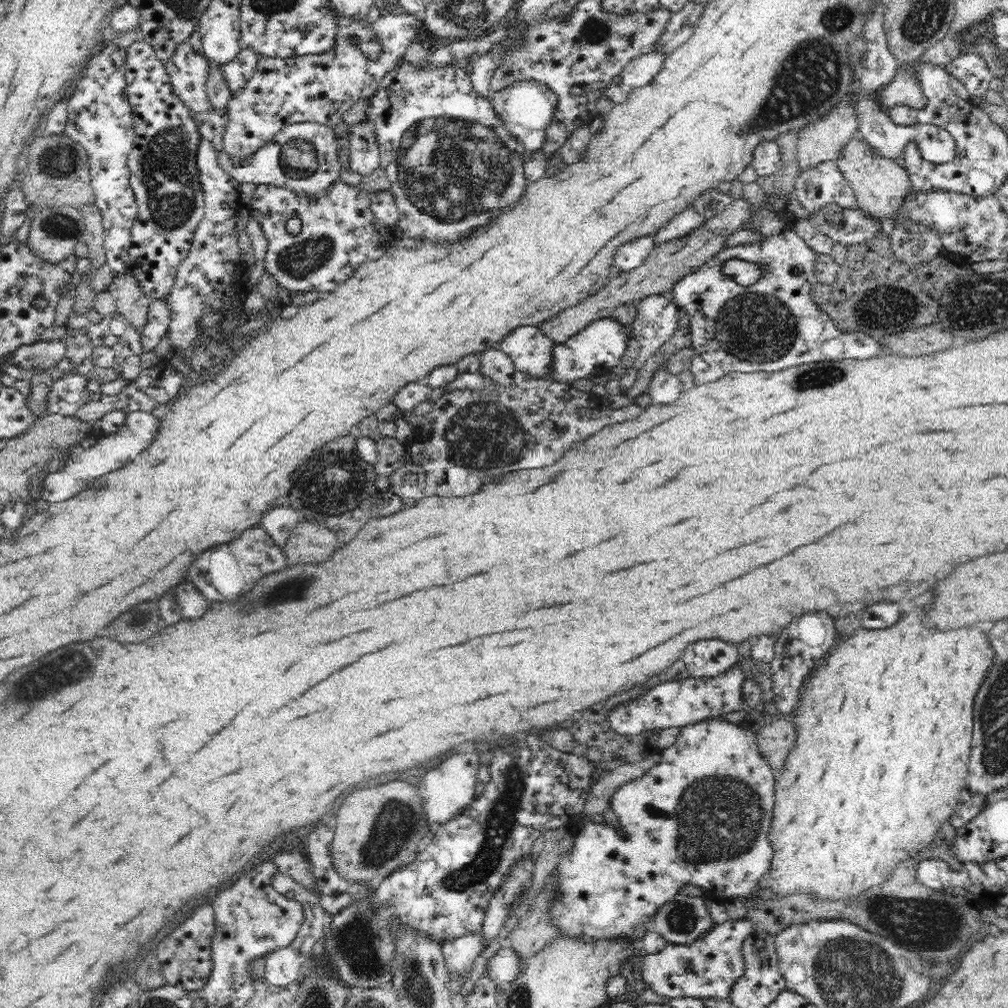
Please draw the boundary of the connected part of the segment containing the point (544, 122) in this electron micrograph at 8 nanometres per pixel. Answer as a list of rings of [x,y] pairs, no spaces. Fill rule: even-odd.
[[[538,80],[514,82],[510,87],[500,91],[492,91],[489,95],[492,112],[505,130],[520,142],[526,152],[538,152],[545,139],[545,130],[551,126],[556,116],[557,102],[560,98],[552,88],[541,84]]]

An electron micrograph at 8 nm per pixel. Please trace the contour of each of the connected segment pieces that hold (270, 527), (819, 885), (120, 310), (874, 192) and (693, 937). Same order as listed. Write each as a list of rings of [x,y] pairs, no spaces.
[[[274,508],[268,510],[260,516],[258,527],[260,527],[276,545],[281,547],[285,538],[288,538],[290,531],[296,526],[296,523],[302,519],[294,510],[286,510],[286,508]]]
[[[926,602],[926,604],[910,606],[908,610],[902,610],[900,616],[898,616],[898,620],[896,620],[894,624],[886,626],[886,628],[859,628],[848,640],[835,643],[834,646],[828,650],[828,654],[812,668],[812,674],[808,675],[804,686],[801,688],[798,706],[796,706],[796,712],[794,712],[794,722],[800,724],[800,726],[796,726],[796,730],[798,730],[798,744],[796,744],[796,748],[792,750],[792,756],[788,758],[788,764],[784,766],[782,776],[776,780],[776,808],[774,808],[774,822],[772,822],[772,844],[776,844],[776,848],[774,848],[774,850],[776,850],[776,860],[772,862],[770,872],[767,872],[767,875],[763,876],[760,887],[761,892],[770,893],[774,896],[786,896],[791,895],[788,894],[786,890],[802,888],[802,884],[804,884],[806,890],[814,890],[814,892],[818,892],[820,896],[846,896],[846,894],[856,894],[856,892],[860,892],[862,888],[866,888],[866,884],[860,884],[860,876],[862,876],[862,882],[864,882],[864,876],[868,878],[868,860],[876,860],[878,864],[894,864],[894,862],[898,862],[898,860],[906,860],[906,858],[912,859],[912,854],[916,856],[920,846],[922,846],[923,849],[925,846],[932,847],[938,845],[940,840],[940,825],[950,820],[951,815],[955,811],[964,777],[968,772],[971,759],[972,730],[974,730],[974,700],[976,700],[976,696],[978,696],[978,692],[980,692],[980,688],[982,688],[982,684],[984,684],[988,672],[992,670],[992,666],[994,666],[994,662],[996,662],[996,649],[994,649],[994,643],[992,643],[992,639],[990,639],[990,634],[988,634],[984,628],[980,628],[980,626],[964,626],[964,628],[952,628],[952,630],[938,630],[938,628],[932,630],[932,628],[928,628],[928,626],[924,624],[924,618],[926,618],[926,614],[932,612],[932,610],[934,610],[934,602]]]
[[[127,273],[115,276],[108,292],[113,296],[117,313],[125,318],[138,335],[141,335],[148,320],[151,299]]]
[[[860,133],[850,137],[843,144],[835,162],[852,187],[858,199],[858,208],[876,217],[886,218],[895,213],[895,210],[902,204],[904,196],[914,191],[914,184],[910,181],[903,160],[898,160],[898,157],[894,155],[880,153]]]
[[[694,891],[679,893],[653,917],[651,929],[668,943],[693,944],[715,925],[705,901]]]

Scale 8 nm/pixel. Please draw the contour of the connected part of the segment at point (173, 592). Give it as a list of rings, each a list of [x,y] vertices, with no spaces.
[[[184,578],[176,586],[172,586],[168,594],[170,594],[172,602],[178,606],[178,610],[190,620],[202,616],[208,608],[208,600],[188,578]]]

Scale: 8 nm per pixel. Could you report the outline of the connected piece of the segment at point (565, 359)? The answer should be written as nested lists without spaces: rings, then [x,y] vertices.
[[[614,316],[591,322],[584,330],[564,344],[555,345],[554,350],[554,374],[553,378],[560,382],[573,382],[592,374],[602,372],[602,366],[616,366],[626,348],[626,341],[631,337],[627,326],[623,325]]]

